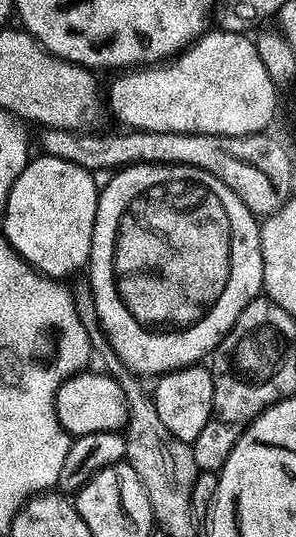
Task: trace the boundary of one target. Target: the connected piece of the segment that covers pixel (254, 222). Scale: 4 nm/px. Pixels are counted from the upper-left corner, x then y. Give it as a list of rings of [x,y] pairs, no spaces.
[[[139,164],[124,166],[111,173],[109,184],[101,187],[98,196],[96,224],[92,228],[92,248],[88,261],[90,261],[88,277],[98,322],[102,325],[102,330],[106,333],[106,338],[112,344],[118,359],[138,376],[143,376],[142,374],[161,376],[169,374],[172,370],[180,370],[183,366],[201,363],[207,356],[213,355],[214,349],[222,343],[222,337],[236,324],[240,312],[244,312],[244,308],[248,308],[248,304],[263,293],[262,236],[259,219],[242,203],[240,196],[232,192],[232,188],[228,188],[207,170],[195,166]]]

